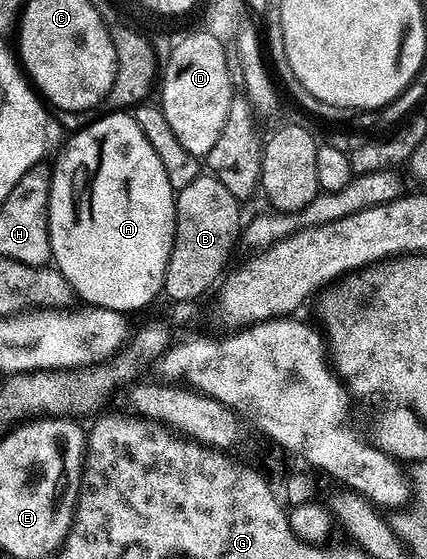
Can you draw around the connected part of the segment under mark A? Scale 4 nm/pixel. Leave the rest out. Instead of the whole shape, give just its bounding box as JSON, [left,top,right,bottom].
[50,111,176,314]

